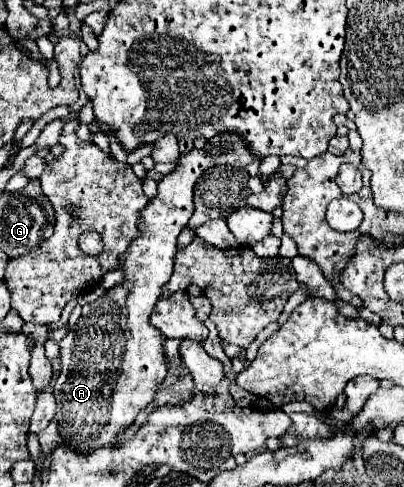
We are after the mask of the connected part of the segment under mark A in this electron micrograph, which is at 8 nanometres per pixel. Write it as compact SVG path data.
M221 133L207 141L205 149L193 149L185 155L181 155L179 165L173 173L165 175L163 181L159 181L159 193L151 201L145 211L141 211L141 231L143 235L133 241L133 245L123 253L123 273L125 283L117 285L107 291L107 295L99 297L97 301L83 307L83 313L79 321L69 329L67 337L59 341L61 357L63 357L63 369L55 383L55 399L57 399L57 423L61 435L79 435L83 437L77 441L77 449L81 451L93 451L95 447L101 447L113 437L117 437L123 429L131 427L137 415L155 399L155 387L163 381L167 375L167 361L163 351L163 335L157 327L149 323L149 315L155 307L155 303L161 297L161 287L169 281L173 273L175 253L177 253L177 237L187 227L187 221L193 215L193 185L201 177L201 173L207 167L215 167L221 163L233 165L233 167L247 167L253 161L253 153L245 151L245 143L241 143L241 137L231 133Z

